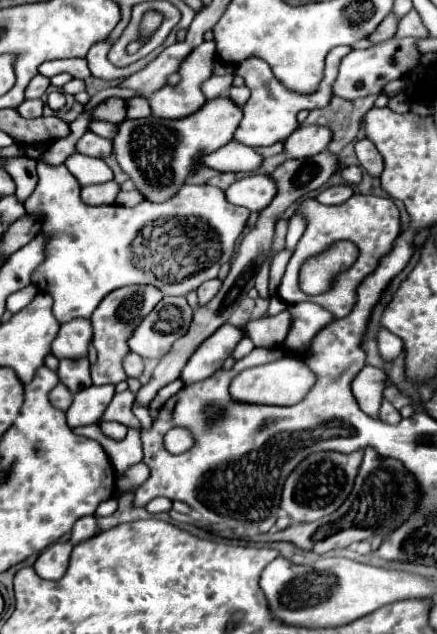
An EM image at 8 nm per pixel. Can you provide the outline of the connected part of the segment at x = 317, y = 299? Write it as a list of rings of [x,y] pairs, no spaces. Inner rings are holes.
[[[353,195],[351,199],[347,199],[341,205],[323,205],[317,199],[305,199],[305,201],[301,201],[301,205],[297,207],[295,213],[299,213],[305,219],[307,227],[305,227],[301,241],[297,243],[295,253],[291,255],[291,259],[287,263],[287,269],[285,269],[285,275],[281,279],[277,293],[289,305],[301,303],[301,301],[311,301],[311,303],[319,303],[321,307],[327,307],[327,311],[331,311],[333,317],[345,317],[355,303],[357,285],[363,281],[365,275],[369,275],[377,267],[379,259],[383,255],[387,255],[387,251],[391,249],[391,243],[399,235],[399,231],[401,231],[399,211],[391,199],[383,199],[383,197],[375,197],[375,195]],[[339,239],[349,239],[349,241],[357,243],[357,247],[361,251],[359,259],[351,265],[351,269],[347,269],[345,273],[339,275],[339,281],[335,283],[335,287],[331,291],[327,291],[325,295],[305,295],[299,289],[301,263],[307,257],[325,251],[331,243],[335,243]]]

